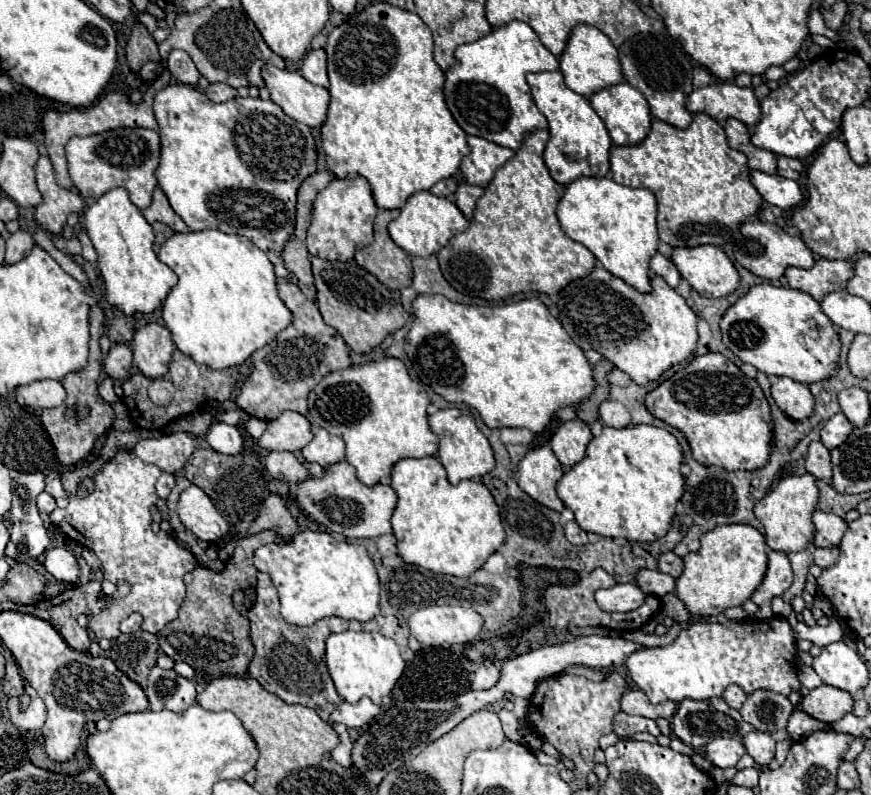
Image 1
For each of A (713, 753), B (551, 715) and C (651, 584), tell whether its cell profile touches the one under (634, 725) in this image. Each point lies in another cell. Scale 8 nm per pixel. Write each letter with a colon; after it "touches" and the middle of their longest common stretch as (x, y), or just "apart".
A: apart
B: touches (613, 720)
C: apart

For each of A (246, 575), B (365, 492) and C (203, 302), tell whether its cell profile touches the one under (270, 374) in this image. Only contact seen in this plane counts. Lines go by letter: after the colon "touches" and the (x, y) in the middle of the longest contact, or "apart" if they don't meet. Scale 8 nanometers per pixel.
A: apart
B: apart
C: touches (284, 328)

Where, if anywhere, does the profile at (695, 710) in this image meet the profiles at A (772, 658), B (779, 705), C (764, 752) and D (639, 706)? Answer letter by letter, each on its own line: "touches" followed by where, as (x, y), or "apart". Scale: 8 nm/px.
A: touches (699, 700)
B: touches (746, 720)
C: touches (748, 733)
D: touches (674, 712)

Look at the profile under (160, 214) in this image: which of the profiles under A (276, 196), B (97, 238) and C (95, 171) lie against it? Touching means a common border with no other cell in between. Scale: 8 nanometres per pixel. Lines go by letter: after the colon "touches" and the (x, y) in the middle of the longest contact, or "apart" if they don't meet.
A: touches (174, 209)
B: touches (146, 218)
C: touches (151, 200)

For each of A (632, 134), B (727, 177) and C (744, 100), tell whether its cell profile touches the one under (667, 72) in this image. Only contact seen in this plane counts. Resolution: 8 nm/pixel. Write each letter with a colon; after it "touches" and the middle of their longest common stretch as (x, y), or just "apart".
A: touches (642, 95)
B: touches (674, 125)
C: touches (685, 102)

